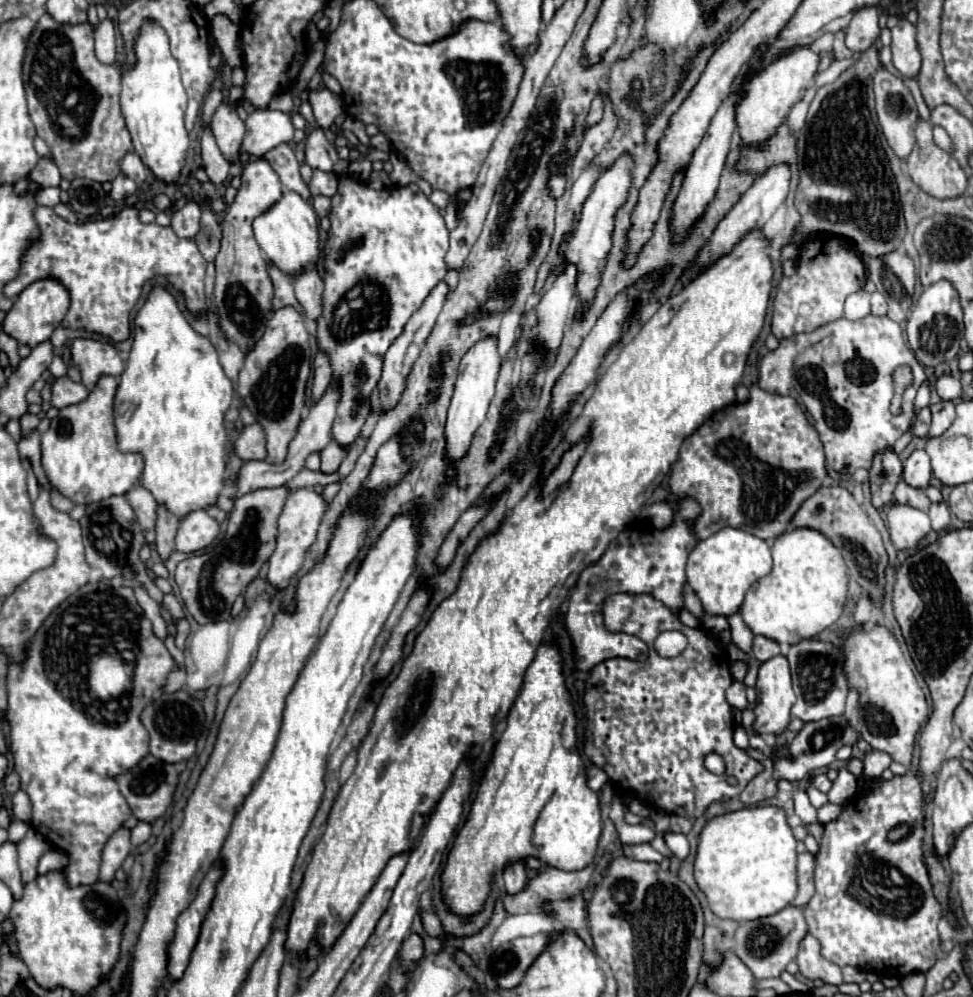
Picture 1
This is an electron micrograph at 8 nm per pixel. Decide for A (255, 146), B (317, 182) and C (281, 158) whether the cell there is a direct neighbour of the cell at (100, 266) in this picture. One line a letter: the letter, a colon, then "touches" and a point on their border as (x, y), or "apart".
A: apart
B: apart
C: apart

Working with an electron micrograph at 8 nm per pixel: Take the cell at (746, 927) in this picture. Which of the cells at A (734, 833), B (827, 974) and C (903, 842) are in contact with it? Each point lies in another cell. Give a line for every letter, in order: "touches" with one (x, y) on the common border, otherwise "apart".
A: touches (765, 916)
B: touches (799, 944)
C: touches (805, 920)

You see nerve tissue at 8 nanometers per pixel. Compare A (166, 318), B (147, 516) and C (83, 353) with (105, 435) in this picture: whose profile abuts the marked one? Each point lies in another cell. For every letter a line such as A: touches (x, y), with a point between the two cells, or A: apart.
A: touches (116, 434)
B: touches (131, 488)
C: touches (100, 377)

